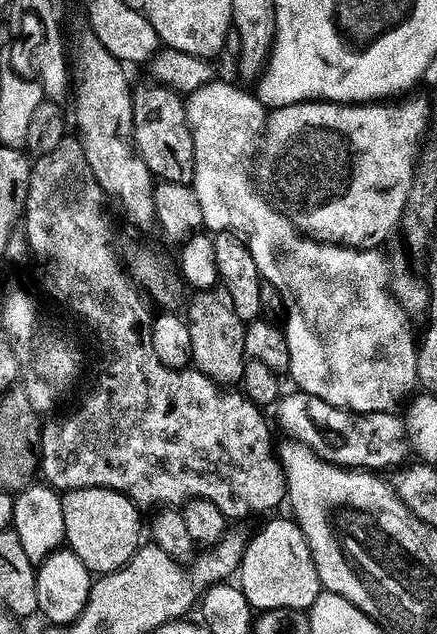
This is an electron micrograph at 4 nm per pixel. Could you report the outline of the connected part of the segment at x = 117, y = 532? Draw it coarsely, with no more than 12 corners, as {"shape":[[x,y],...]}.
{"shape":[[107,488],[65,493],[69,551],[92,574],[143,547],[143,513]]}

